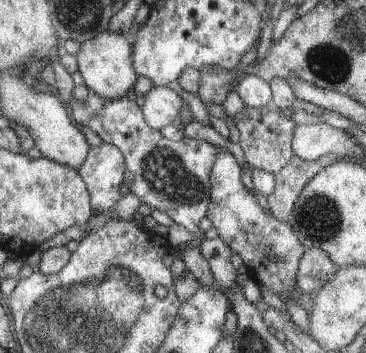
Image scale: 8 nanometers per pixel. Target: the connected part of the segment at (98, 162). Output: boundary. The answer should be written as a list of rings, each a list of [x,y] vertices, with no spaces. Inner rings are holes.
[[[107,143],[91,147],[76,170],[89,191],[89,203],[96,214],[112,209],[123,192],[125,159],[122,151]]]

